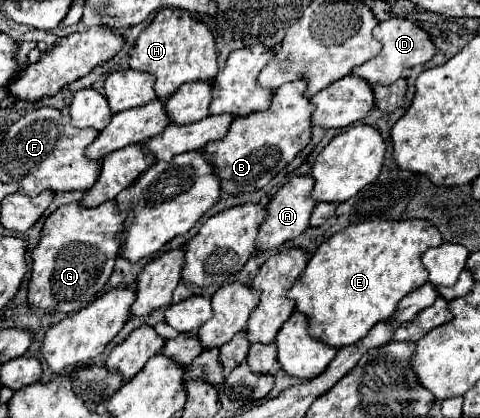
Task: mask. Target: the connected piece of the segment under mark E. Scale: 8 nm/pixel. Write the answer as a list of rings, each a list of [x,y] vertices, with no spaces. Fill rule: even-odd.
[[[373,219],[351,225],[313,253],[287,295],[295,301],[295,311],[307,317],[311,337],[337,349],[353,345],[375,323],[389,319],[407,293],[427,283],[421,255],[437,245],[441,245],[439,233],[423,219]]]

